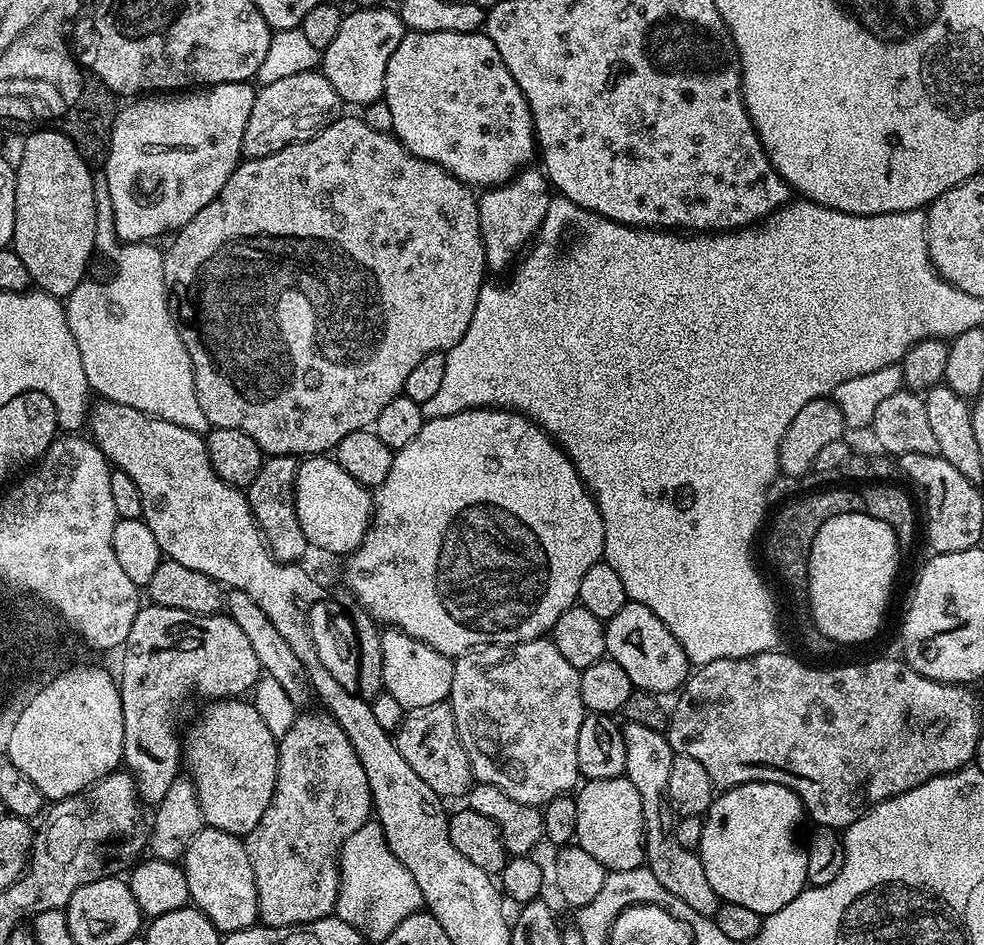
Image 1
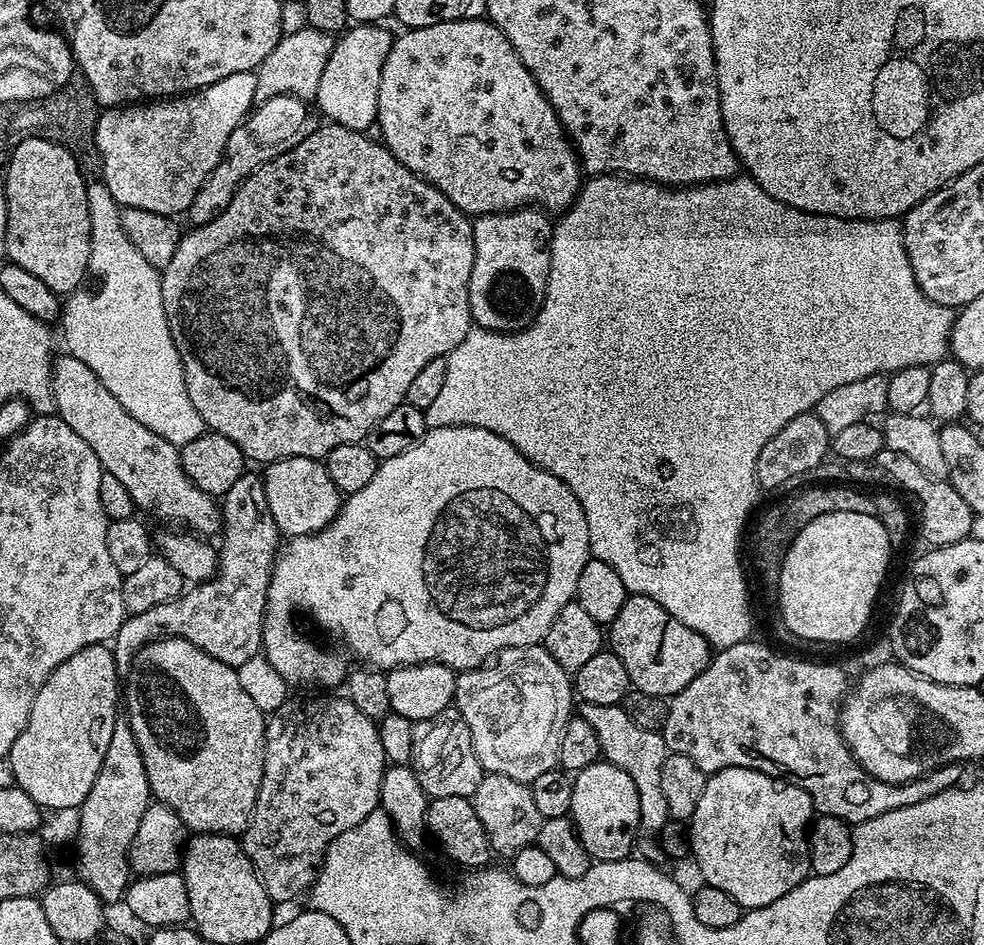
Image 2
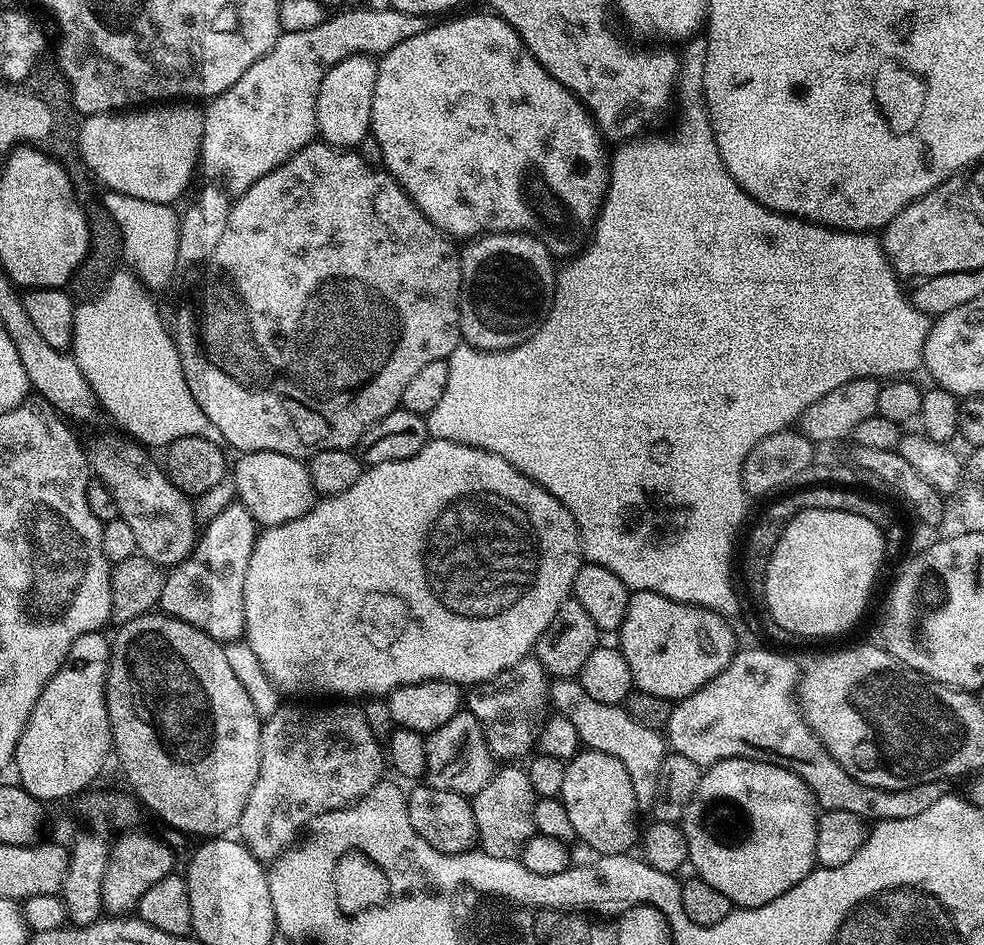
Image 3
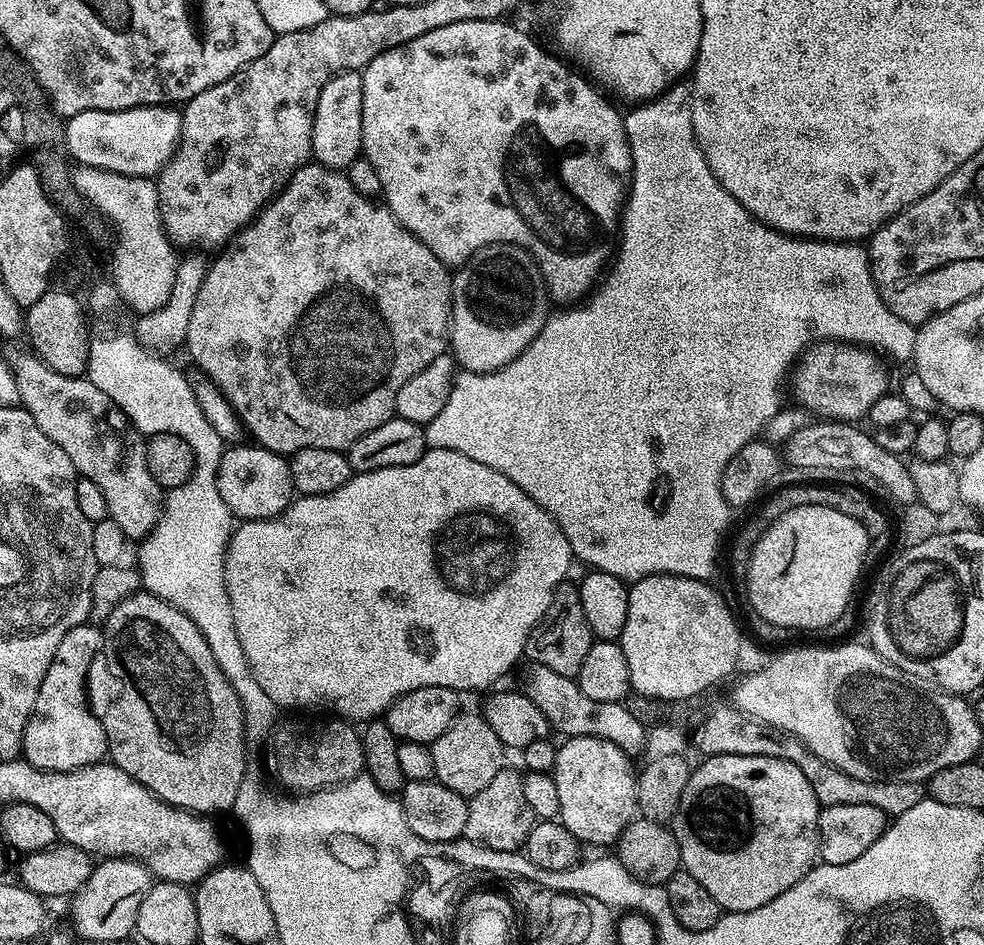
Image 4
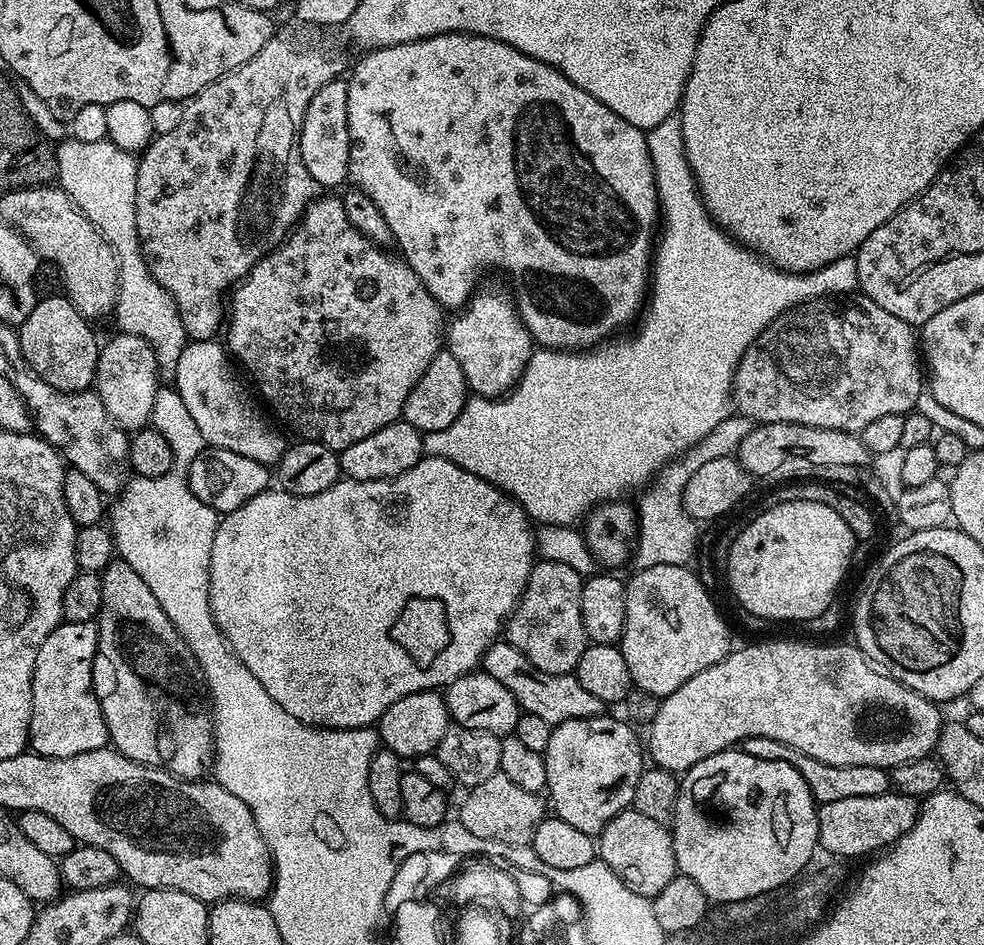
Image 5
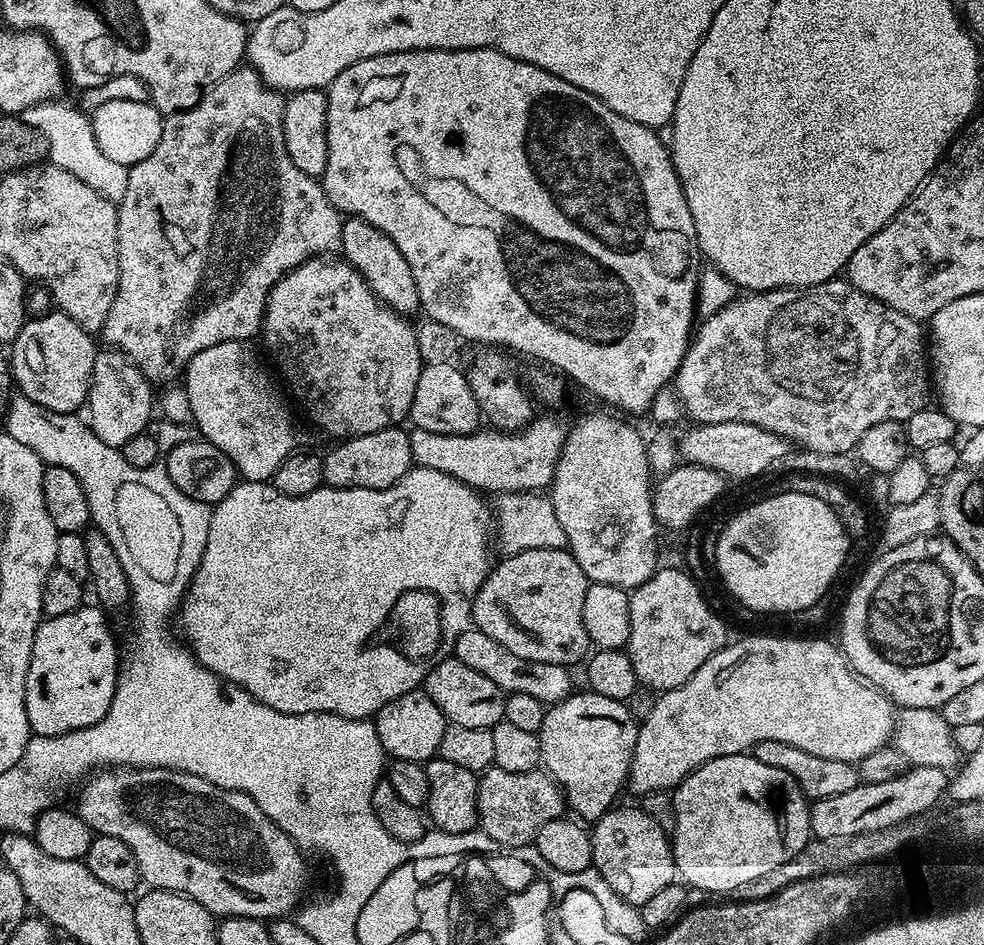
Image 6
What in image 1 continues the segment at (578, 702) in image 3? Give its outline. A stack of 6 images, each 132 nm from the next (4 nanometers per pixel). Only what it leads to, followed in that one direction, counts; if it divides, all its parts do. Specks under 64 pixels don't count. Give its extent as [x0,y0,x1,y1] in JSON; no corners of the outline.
[624,723,720,918]

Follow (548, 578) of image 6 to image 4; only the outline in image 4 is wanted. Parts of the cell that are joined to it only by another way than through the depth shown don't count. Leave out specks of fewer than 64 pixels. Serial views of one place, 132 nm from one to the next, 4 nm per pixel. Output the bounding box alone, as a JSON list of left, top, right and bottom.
[524,582,594,678]

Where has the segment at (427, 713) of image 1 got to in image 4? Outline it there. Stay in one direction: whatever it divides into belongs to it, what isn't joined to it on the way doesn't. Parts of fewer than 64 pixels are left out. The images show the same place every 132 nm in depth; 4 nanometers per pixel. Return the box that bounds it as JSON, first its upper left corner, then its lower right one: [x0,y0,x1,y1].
[431,711,506,798]

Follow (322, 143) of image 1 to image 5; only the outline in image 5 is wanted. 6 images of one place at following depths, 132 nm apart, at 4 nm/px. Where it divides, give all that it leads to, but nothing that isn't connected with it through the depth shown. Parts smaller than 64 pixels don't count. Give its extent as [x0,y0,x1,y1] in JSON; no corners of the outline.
[226,194,446,450]

